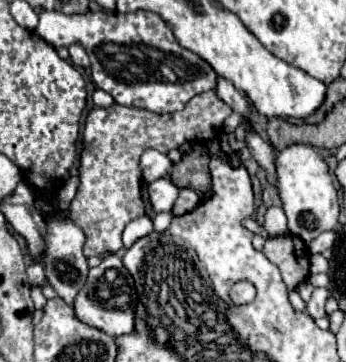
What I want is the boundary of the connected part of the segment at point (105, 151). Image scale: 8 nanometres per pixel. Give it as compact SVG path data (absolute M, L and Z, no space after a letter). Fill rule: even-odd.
M206 91L194 95L182 111L176 113L154 113L148 109L110 105L108 109L94 107L84 125L82 153L80 153L80 185L70 205L70 221L76 223L84 235L84 255L104 255L122 249L122 229L128 221L144 215L142 201L142 171L140 155L146 149L168 153L186 141L206 141L220 133L224 119L232 109L214 93Z

